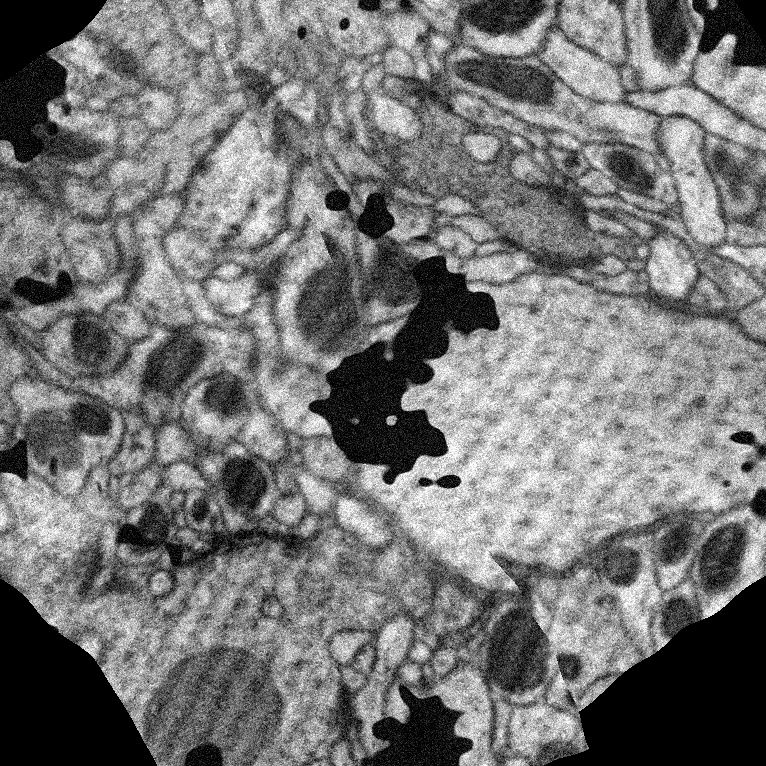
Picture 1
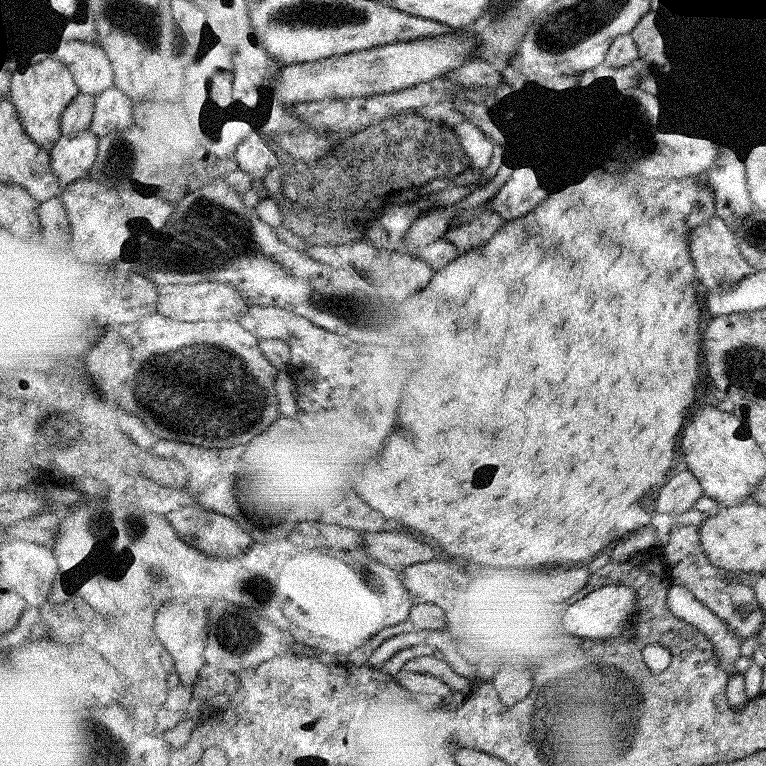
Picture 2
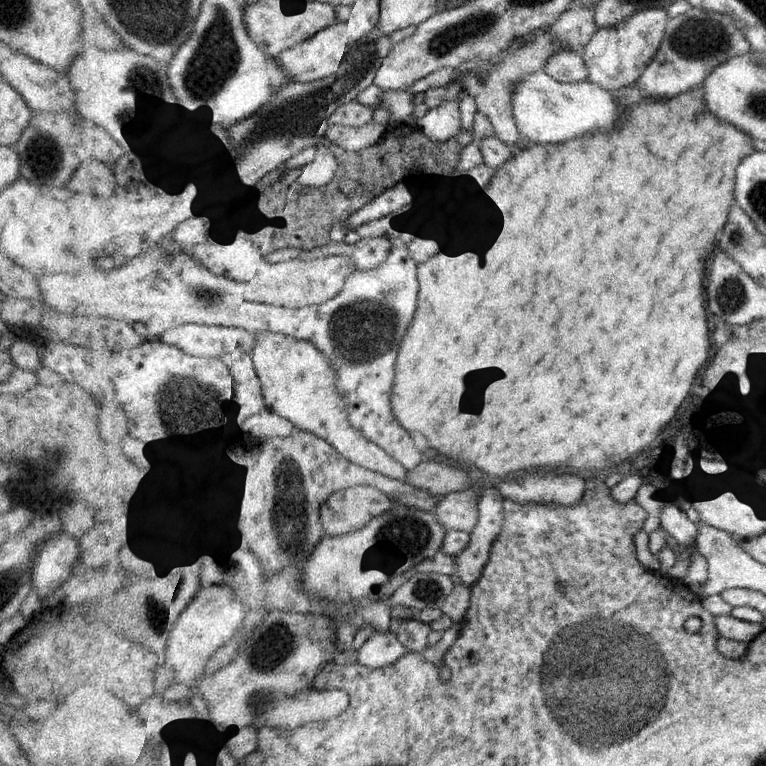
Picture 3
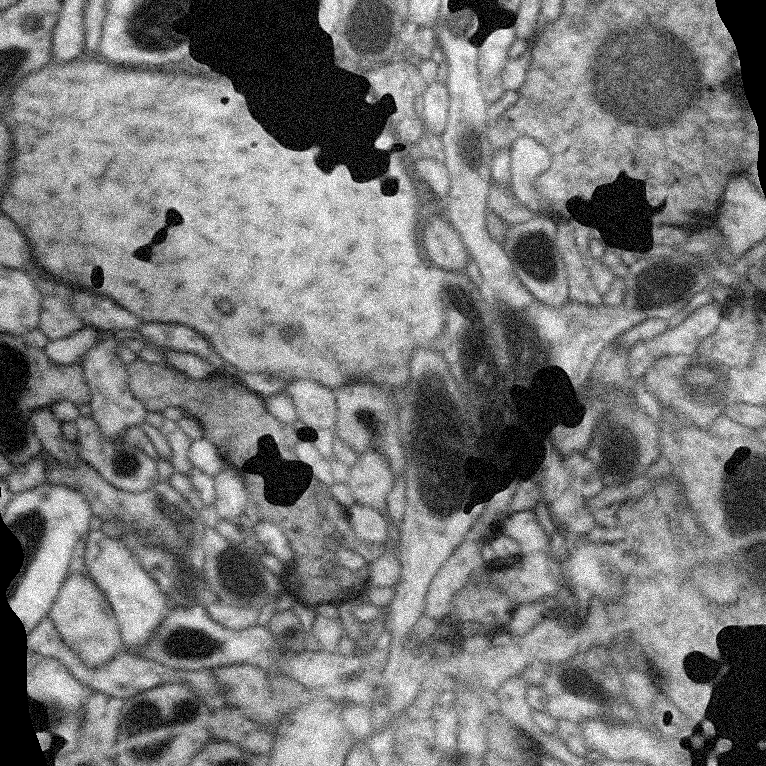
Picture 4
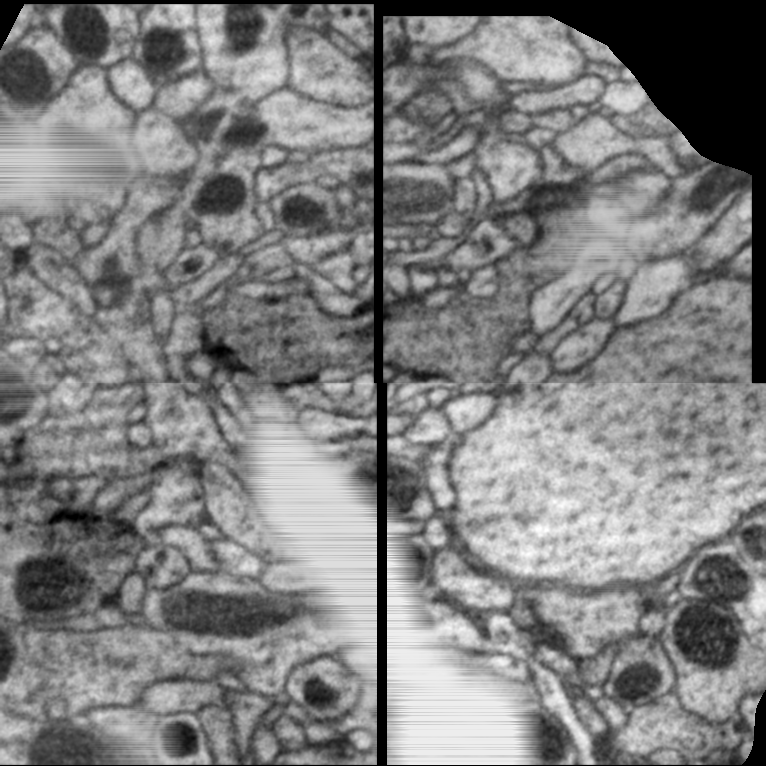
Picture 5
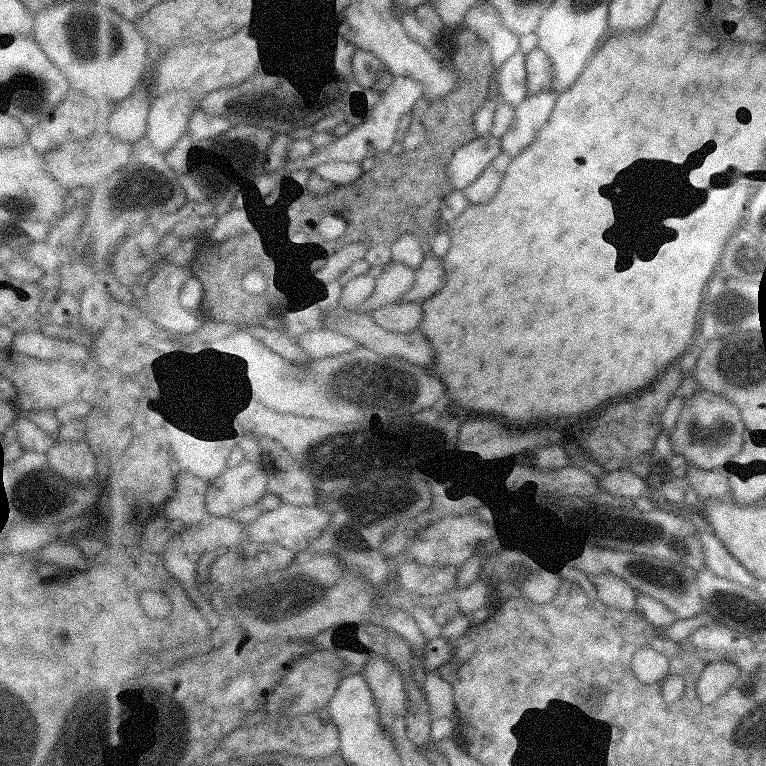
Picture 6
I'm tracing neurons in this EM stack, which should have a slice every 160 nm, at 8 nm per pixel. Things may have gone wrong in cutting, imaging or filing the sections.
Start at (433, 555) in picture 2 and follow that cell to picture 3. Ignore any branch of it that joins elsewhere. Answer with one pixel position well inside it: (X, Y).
(558, 336)

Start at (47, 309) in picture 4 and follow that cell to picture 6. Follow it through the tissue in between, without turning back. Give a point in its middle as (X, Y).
(541, 70)

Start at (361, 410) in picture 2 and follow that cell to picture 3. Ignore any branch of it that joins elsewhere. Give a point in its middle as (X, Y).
(362, 330)

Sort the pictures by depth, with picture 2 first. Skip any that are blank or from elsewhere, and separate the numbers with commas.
2, 3, 1, 4, 6, 5

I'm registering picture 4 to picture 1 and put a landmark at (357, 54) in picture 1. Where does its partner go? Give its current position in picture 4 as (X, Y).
(328, 633)

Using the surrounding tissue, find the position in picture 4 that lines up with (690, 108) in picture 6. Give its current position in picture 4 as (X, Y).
(61, 147)

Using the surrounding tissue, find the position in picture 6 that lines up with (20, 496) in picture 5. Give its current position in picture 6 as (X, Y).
(104, 568)

